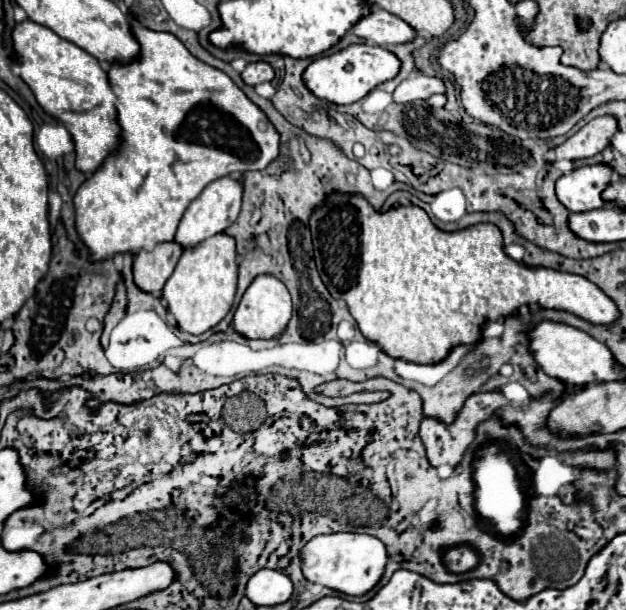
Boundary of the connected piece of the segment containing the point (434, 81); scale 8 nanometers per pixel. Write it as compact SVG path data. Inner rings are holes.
M414 73L394 89L392 99L396 103L410 103L416 99L428 99L434 93L444 93L444 83L438 77Z

